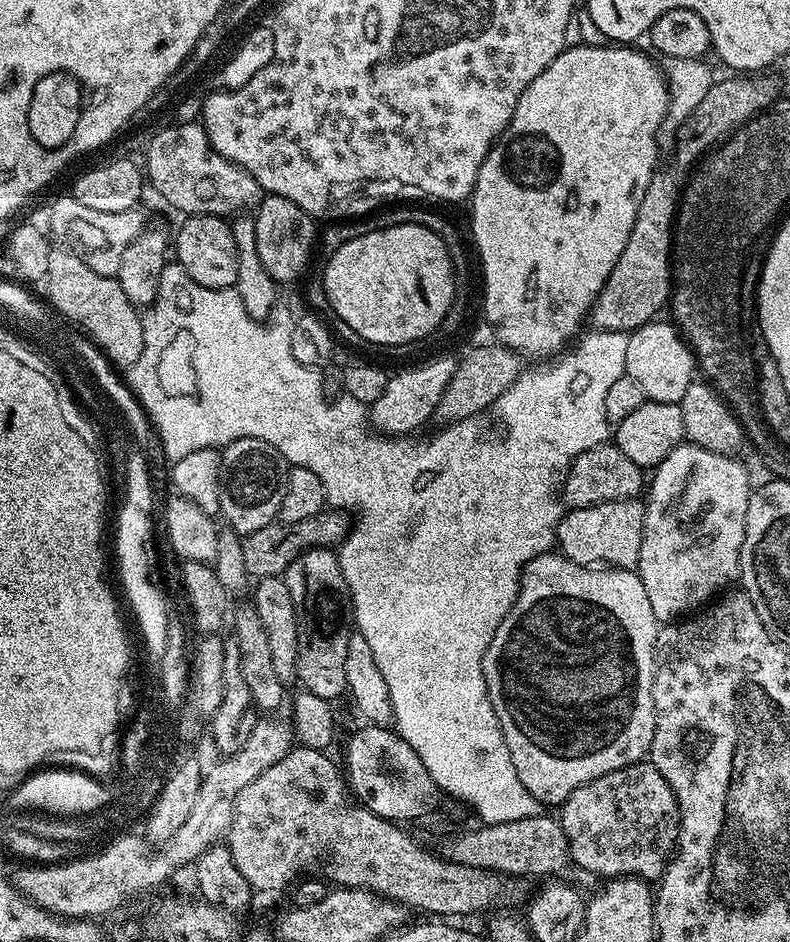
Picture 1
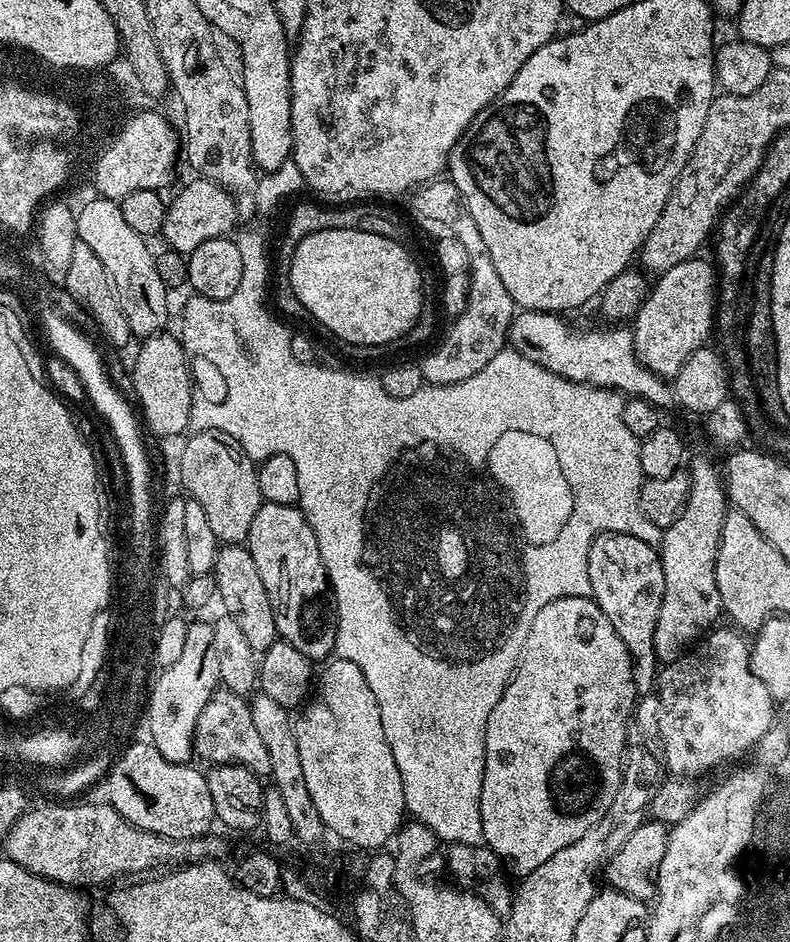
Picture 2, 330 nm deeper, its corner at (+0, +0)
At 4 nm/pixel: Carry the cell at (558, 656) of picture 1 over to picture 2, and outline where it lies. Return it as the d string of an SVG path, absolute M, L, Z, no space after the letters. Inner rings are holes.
M563 596L542 606L530 634L526 634L520 663L486 722L480 795L484 844L501 858L509 856L520 874L527 874L538 870L562 846L582 839L604 817L614 794L618 794L622 761L630 740L628 719L636 699L632 656L595 600Z

